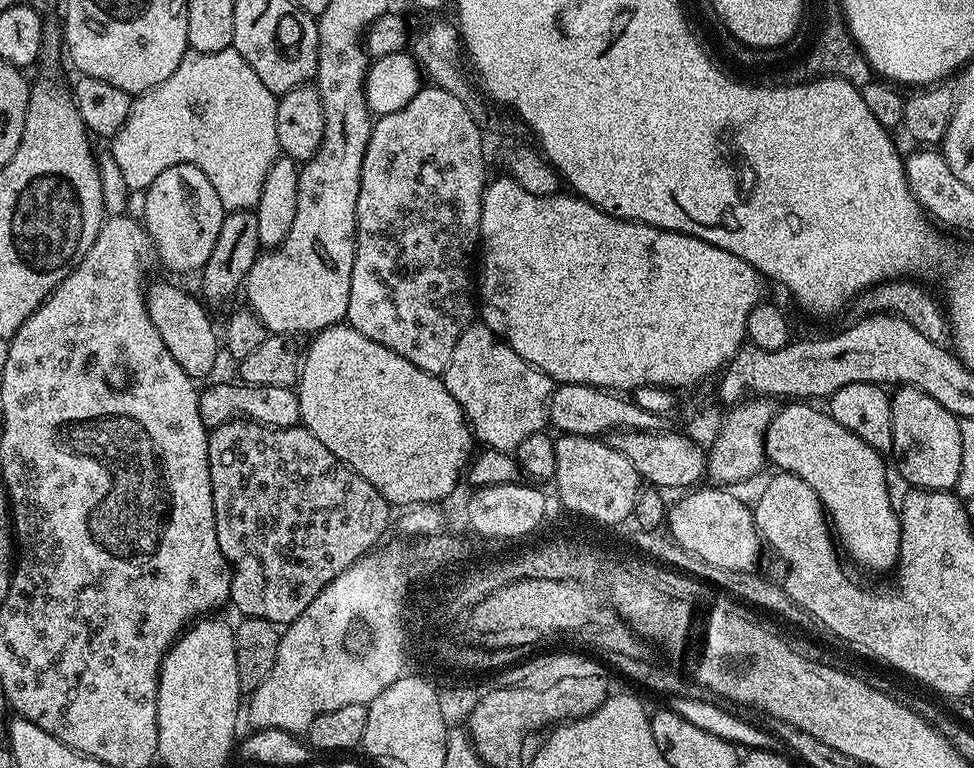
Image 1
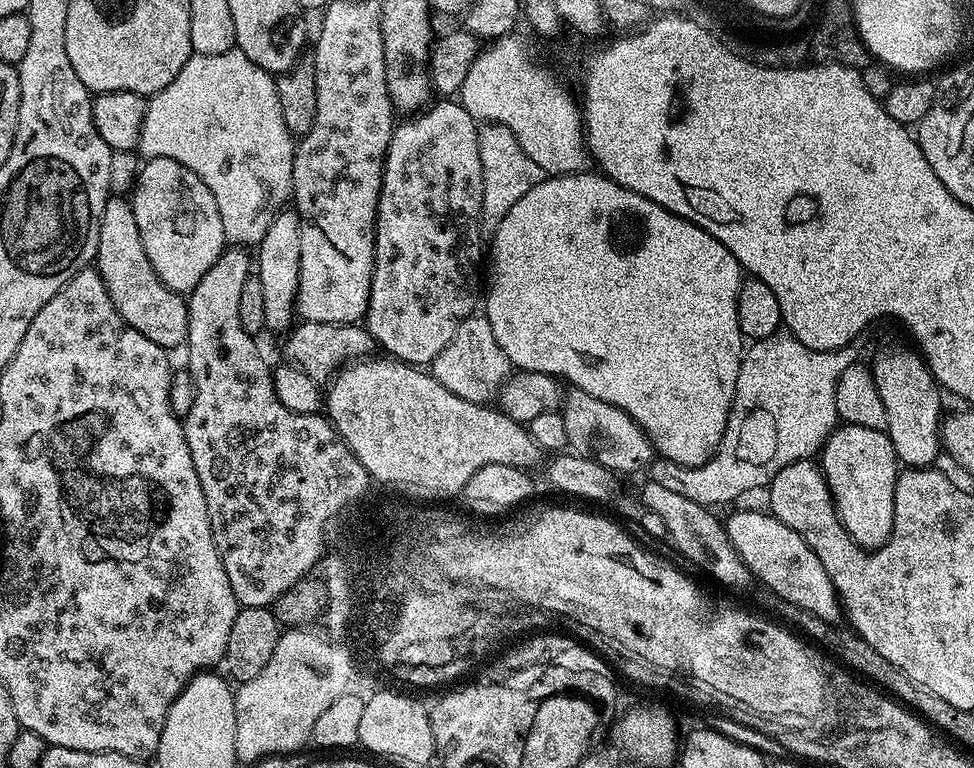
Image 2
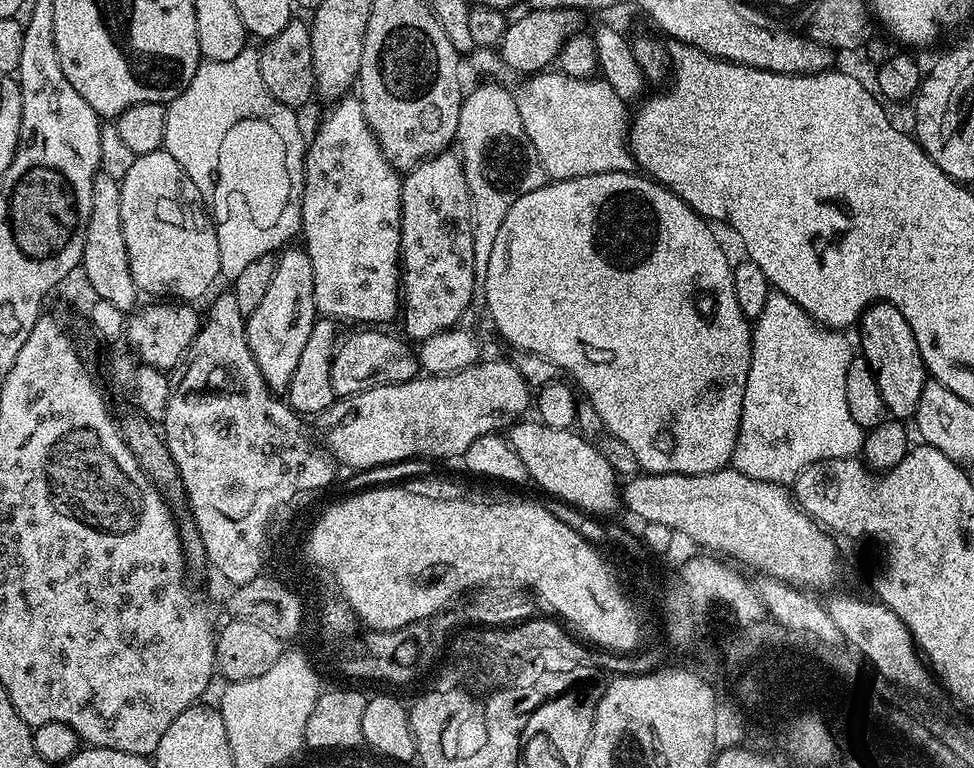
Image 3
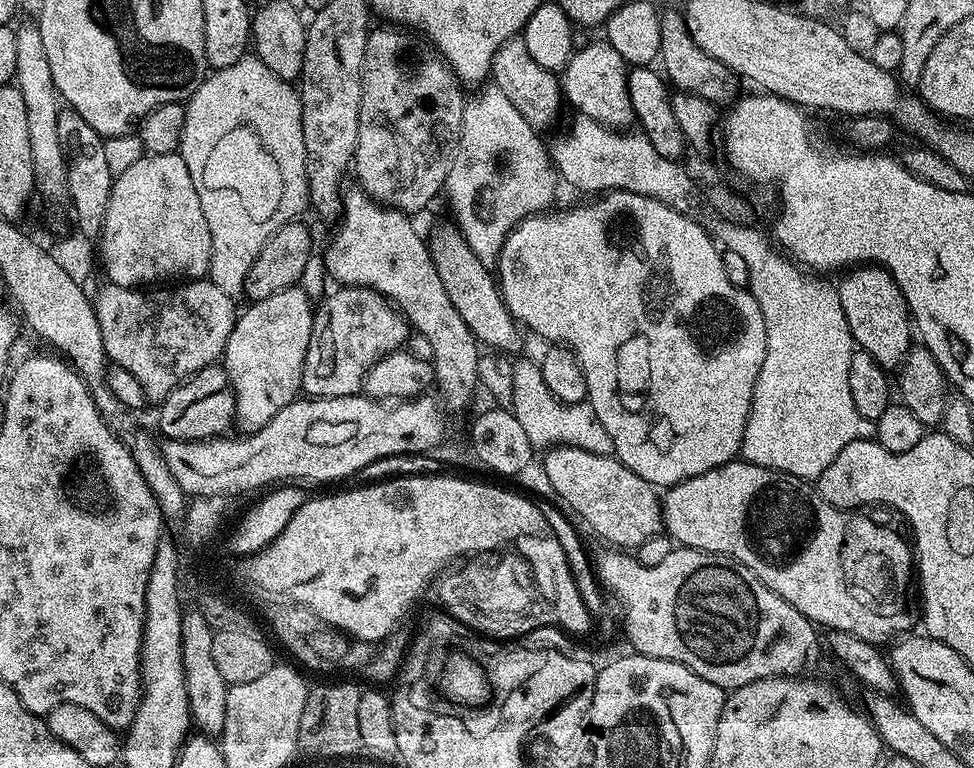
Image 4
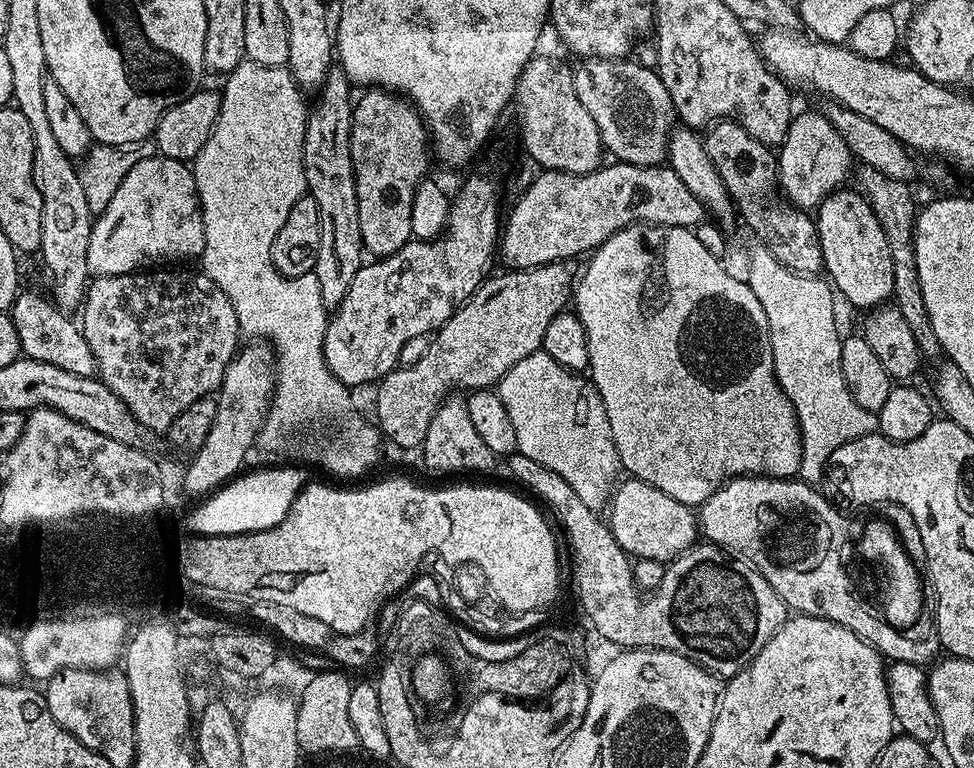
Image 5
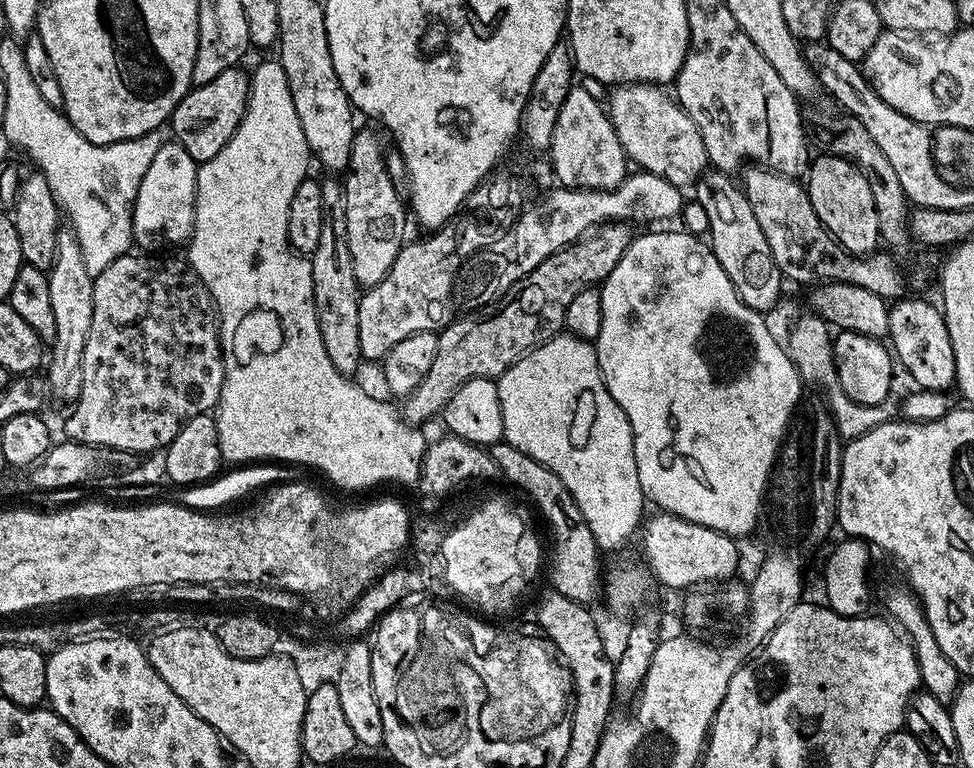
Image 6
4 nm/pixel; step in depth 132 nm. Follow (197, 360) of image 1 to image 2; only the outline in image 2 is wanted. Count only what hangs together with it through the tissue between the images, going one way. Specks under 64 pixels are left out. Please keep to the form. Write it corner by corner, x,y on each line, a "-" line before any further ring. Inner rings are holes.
115,194
109,195
102,210
94,267
110,294
110,302
114,302
116,312
129,326
138,330
138,334
146,334
150,342
165,350
173,350
172,348
178,347
179,344
181,347
187,341
188,301
181,293
170,290
170,286
166,286
162,278
154,274
154,266
150,266
150,258
146,258
146,246
142,246
142,234
138,234
138,222
134,218
131,199

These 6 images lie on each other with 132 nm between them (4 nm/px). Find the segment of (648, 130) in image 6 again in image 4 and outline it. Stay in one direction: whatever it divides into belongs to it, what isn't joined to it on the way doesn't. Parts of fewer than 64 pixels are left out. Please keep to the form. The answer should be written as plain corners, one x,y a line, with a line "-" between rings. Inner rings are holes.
599,38
585,48
577,47
562,69
562,96
577,109
581,116
597,120
607,128
624,130
633,123
634,115
628,93
629,69
614,46
604,38

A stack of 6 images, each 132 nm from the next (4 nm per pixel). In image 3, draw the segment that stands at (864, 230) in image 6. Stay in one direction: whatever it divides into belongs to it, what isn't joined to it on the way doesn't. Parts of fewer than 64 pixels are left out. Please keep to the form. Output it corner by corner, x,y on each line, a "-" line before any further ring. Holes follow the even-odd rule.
878,303
862,313
859,328
859,351
878,382
878,391
882,393
882,402
886,402
888,412
896,418
915,417
918,398
922,396
926,383
926,369
914,330
910,330
910,322
906,322
906,318
902,318
892,304

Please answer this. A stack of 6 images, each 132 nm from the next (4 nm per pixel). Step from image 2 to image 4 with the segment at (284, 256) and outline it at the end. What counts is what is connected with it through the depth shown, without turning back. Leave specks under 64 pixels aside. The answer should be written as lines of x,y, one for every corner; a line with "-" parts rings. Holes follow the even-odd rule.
295,286
280,289
268,298
262,298
247,305
249,308
239,313
234,330
230,330
230,338
226,342
226,350
222,357
222,367
228,374
229,385
236,397
236,420
240,424
240,432
247,434
262,430
266,422
282,410
290,401
301,395
302,370
306,350
310,346
314,304
303,287

